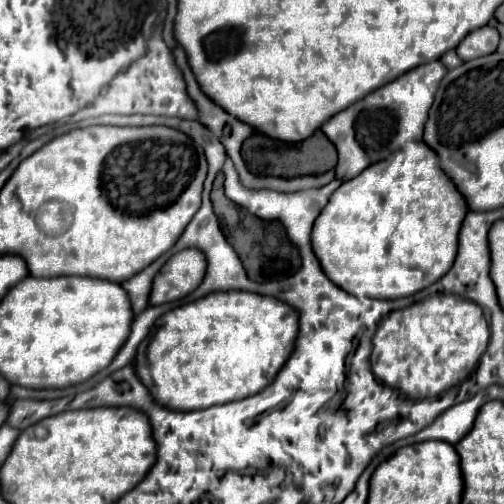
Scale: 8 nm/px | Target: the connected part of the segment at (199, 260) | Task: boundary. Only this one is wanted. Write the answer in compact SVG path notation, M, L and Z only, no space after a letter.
M186 248L174 254L154 278L150 304L164 304L172 300L180 300L194 292L204 278L208 268L206 256L198 248Z

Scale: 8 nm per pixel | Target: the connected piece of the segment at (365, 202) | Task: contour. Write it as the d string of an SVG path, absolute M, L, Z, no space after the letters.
M422 140L406 142L400 152L392 152L386 160L370 164L330 196L330 202L314 224L314 254L334 284L354 296L390 300L410 296L432 286L452 268L458 252L460 226L466 214L468 202L448 174L442 172L438 154Z

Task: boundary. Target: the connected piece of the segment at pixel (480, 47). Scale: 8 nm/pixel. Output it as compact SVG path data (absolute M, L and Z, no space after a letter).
M482 26L482 28L476 28L474 32L470 32L464 38L462 44L458 44L456 52L466 62L466 60L472 60L472 58L486 56L486 54L494 52L498 48L498 42L500 42L498 30L492 28L492 26Z

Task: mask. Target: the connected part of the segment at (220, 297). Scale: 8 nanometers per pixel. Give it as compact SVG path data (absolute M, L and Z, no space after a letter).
M246 290L212 292L160 316L146 352L136 356L134 366L154 400L172 410L202 410L248 398L270 386L288 362L296 336L306 332L298 316L276 296Z

